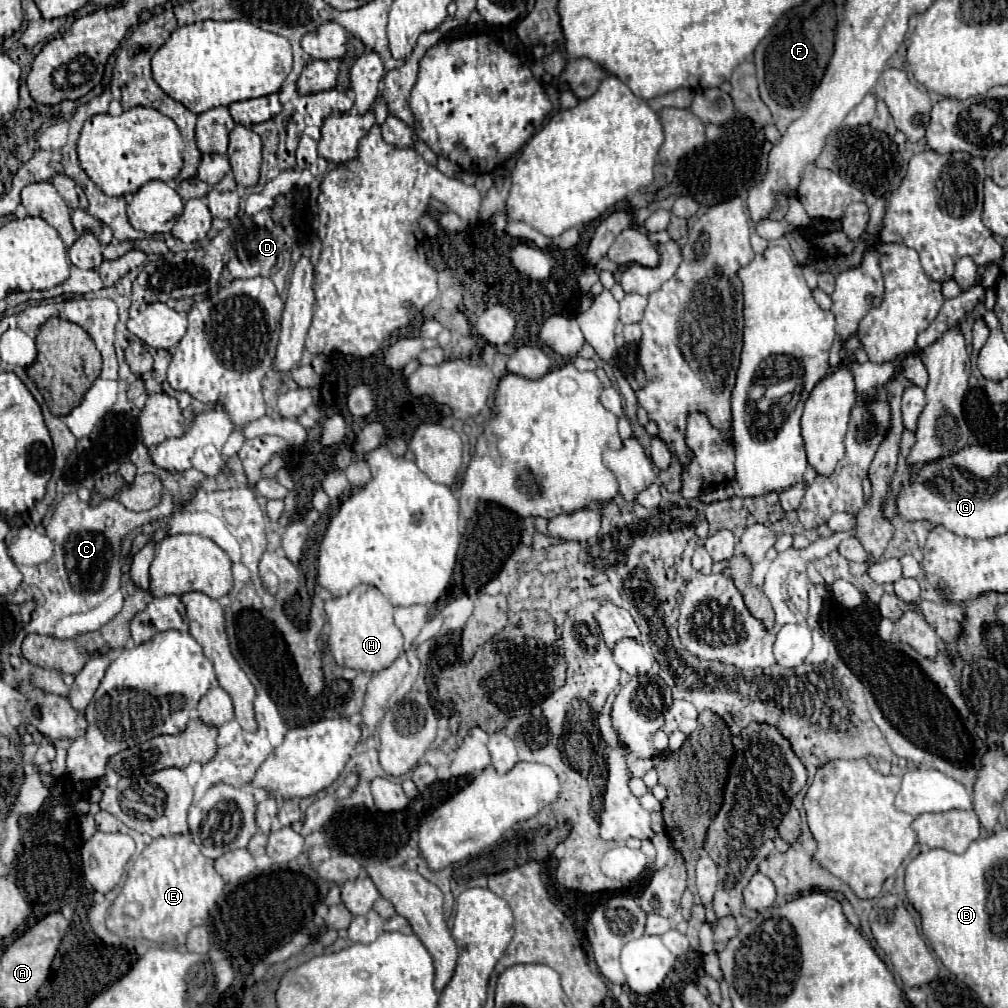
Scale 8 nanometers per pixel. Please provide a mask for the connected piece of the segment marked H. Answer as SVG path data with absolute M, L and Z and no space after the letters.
M359 584L355 588L363 590L351 590L347 596L329 598L325 602L329 620L329 650L339 666L373 674L387 668L403 652L403 636L393 622L395 608L391 602L375 586Z

